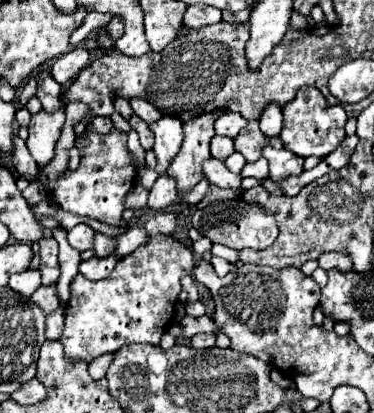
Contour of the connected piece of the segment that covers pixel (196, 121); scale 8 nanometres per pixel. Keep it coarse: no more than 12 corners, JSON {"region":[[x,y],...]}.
{"region":[[204,113],[184,123],[184,143],[166,175],[178,191],[202,181],[214,121]]}

